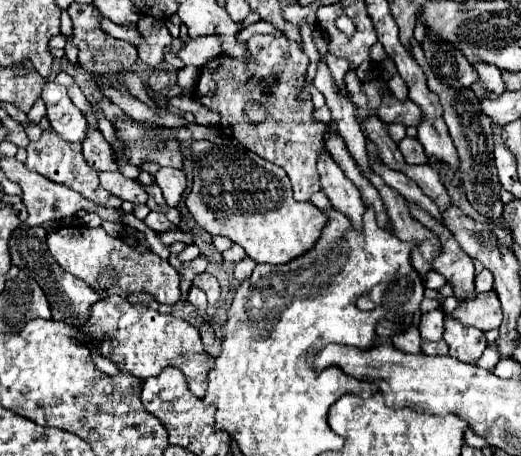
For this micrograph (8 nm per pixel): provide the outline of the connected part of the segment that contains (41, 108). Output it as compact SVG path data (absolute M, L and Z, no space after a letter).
M39 98L36 103L34 104L33 108L27 114L30 123L21 124L23 129L27 129L29 127L38 125L41 119L46 114L46 105L42 98Z

